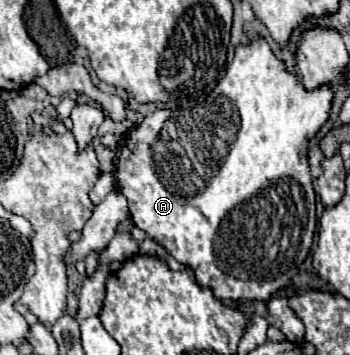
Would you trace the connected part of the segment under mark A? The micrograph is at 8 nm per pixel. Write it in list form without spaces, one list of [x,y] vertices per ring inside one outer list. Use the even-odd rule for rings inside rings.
[[[257,38],[245,46],[237,46],[233,62],[229,64],[225,76],[217,82],[213,92],[207,96],[203,106],[197,106],[191,110],[187,108],[155,110],[121,140],[121,146],[117,152],[117,164],[115,164],[117,188],[123,192],[123,196],[129,202],[129,214],[133,224],[145,230],[147,236],[153,238],[157,244],[163,244],[177,262],[191,268],[195,274],[195,282],[203,288],[209,288],[217,300],[267,302],[273,296],[273,292],[283,290],[291,282],[291,278],[299,272],[299,266],[303,264],[303,260],[307,258],[311,250],[317,218],[315,218],[315,192],[313,192],[309,162],[307,162],[307,144],[319,132],[319,128],[327,122],[331,100],[333,100],[331,86],[321,86],[311,92],[303,90],[299,78],[285,70],[285,64],[275,58],[275,54],[271,52],[269,44],[263,38]]]

